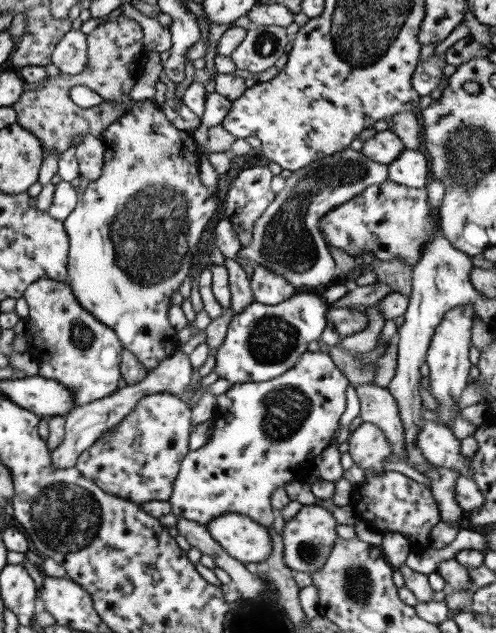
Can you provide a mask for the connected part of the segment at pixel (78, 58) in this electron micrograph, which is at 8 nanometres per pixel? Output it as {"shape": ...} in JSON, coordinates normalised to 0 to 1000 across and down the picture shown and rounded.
{"shape":[[[139,46],[111,74],[101,98],[131,118],[157,118],[173,104],[173,55]]]}

